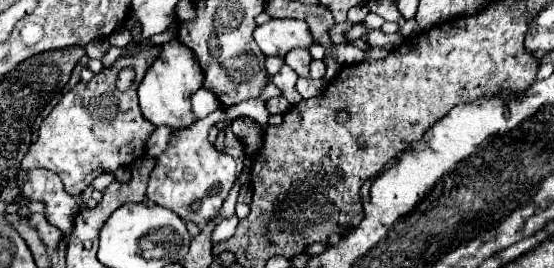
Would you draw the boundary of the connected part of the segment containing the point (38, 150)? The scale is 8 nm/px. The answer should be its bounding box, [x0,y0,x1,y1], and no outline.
[22,45,158,183]

